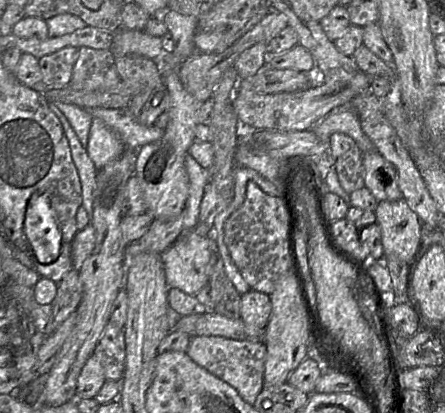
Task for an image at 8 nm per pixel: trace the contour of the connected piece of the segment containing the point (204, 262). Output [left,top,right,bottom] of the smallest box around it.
[161,230,216,295]

